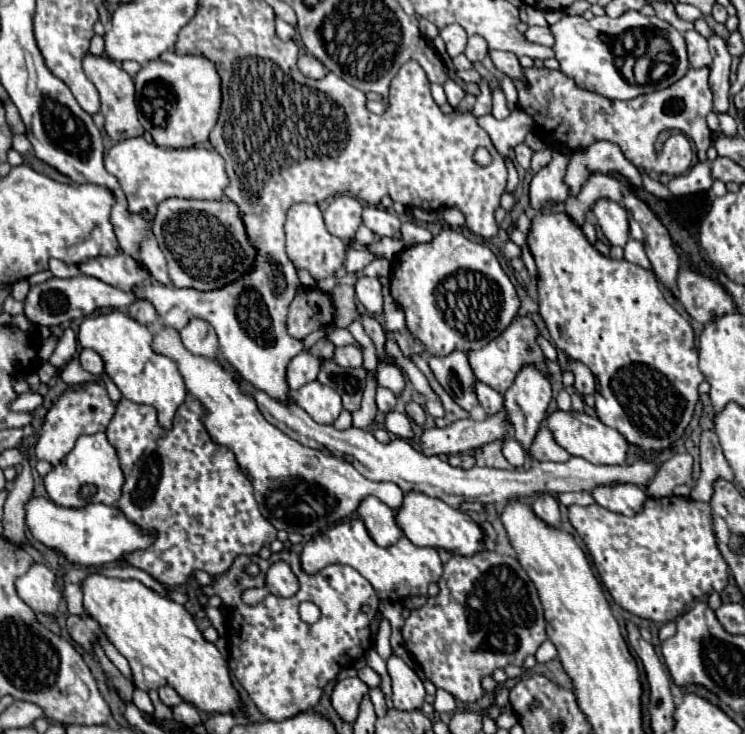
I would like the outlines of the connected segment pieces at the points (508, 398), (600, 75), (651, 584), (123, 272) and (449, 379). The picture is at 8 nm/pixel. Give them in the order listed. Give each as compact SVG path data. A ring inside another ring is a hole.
M525 366L515 384L505 392L505 412L513 424L513 436L529 452L551 402L551 382L533 366Z
M627 12L619 18L597 16L585 20L583 16L565 14L559 22L551 26L555 34L555 58L561 64L561 72L573 78L579 86L595 90L605 98L631 100L639 94L663 90L671 82L683 78L689 70L685 38L669 22L657 16L643 16L641 12ZM643 54L649 54L651 66L647 74L647 84L637 84L633 78L633 64Z
M677 496L649 498L645 502L643 512L635 514L633 518L615 514L603 506L569 506L569 520L587 544L601 582L609 590L615 604L639 618L647 618L661 624L673 622L685 610L687 604L711 594L713 590L723 592L723 588L729 584L729 566L717 548L709 502L697 502L693 498Z
M115 254L115 256L99 256L89 258L79 264L79 270L85 276L93 276L103 280L105 284L111 284L119 290L133 290L135 284L143 282L145 268L135 262L129 254Z
M455 350L447 358L427 358L437 382L451 394L451 398L465 410L479 404L475 394L475 374L469 366L467 352Z

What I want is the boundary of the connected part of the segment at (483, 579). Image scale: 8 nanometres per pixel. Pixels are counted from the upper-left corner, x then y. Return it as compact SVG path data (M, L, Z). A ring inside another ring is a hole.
M479 552L469 558L451 556L443 566L443 576L437 584L439 594L429 598L421 608L411 610L411 616L405 620L401 630L403 644L437 688L443 688L453 694L455 700L469 704L483 696L483 676L491 676L497 668L509 664L523 666L523 660L535 654L547 640L543 608L533 582L527 578L527 572L519 566L517 558L499 552Z

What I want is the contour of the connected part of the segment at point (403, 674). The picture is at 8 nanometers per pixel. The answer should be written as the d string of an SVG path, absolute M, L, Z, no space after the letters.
M397 654L387 660L387 672L393 680L393 706L397 710L417 710L423 706L425 688L413 668L409 668Z

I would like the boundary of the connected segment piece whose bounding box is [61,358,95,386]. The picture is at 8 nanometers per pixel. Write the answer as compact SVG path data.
M73 358L73 360L61 370L61 378L63 378L63 382L69 384L69 386L75 386L75 384L83 384L83 382L95 380L93 374L85 372L85 370L81 368L81 364L79 364L77 358Z

